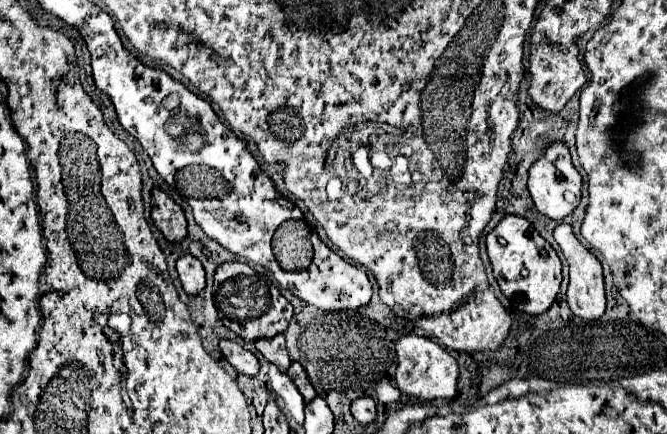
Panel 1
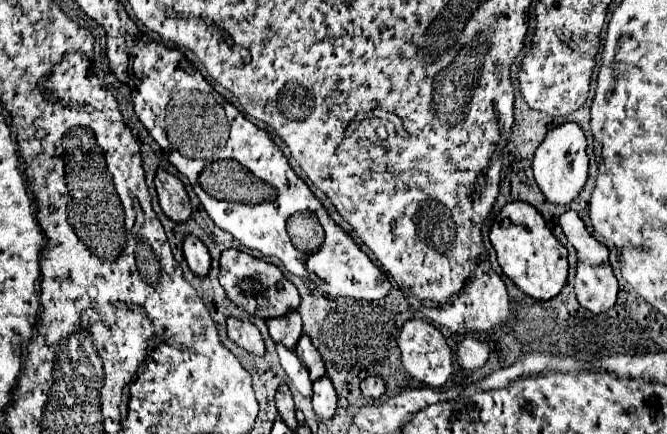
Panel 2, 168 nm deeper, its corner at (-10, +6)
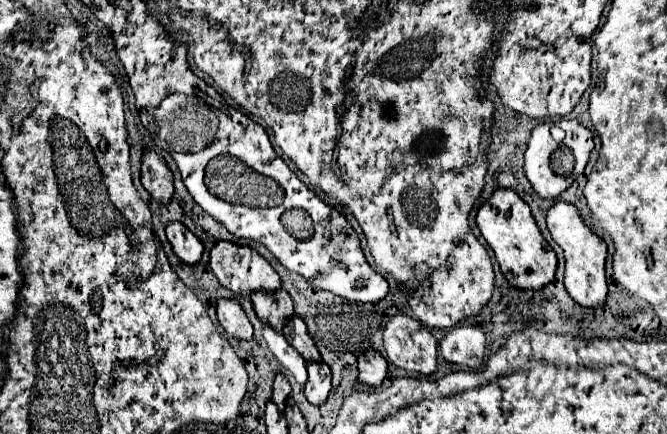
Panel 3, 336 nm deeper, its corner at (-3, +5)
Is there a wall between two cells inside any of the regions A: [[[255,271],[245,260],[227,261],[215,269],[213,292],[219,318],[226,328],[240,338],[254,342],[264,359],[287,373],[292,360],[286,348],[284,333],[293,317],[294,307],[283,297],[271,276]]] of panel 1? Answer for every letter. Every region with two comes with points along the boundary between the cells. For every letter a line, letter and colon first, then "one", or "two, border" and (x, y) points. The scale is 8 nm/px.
A: two, border (283, 333), (276, 333), (272, 337), (267, 338), (261, 337), (255, 342)

